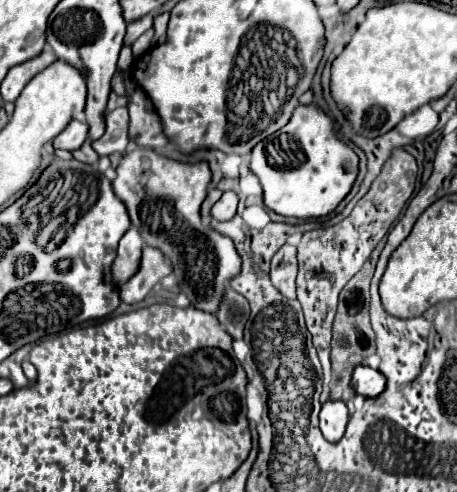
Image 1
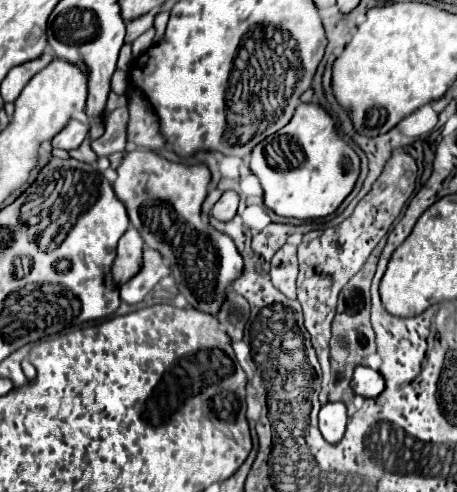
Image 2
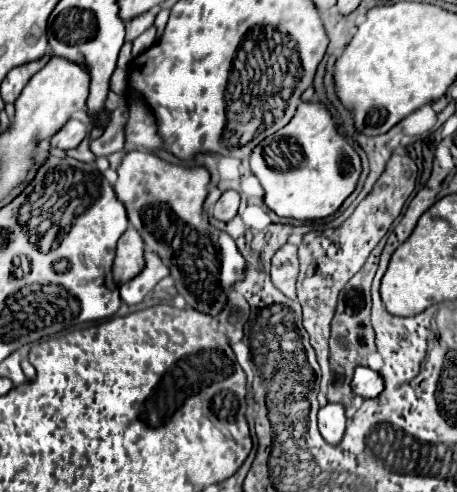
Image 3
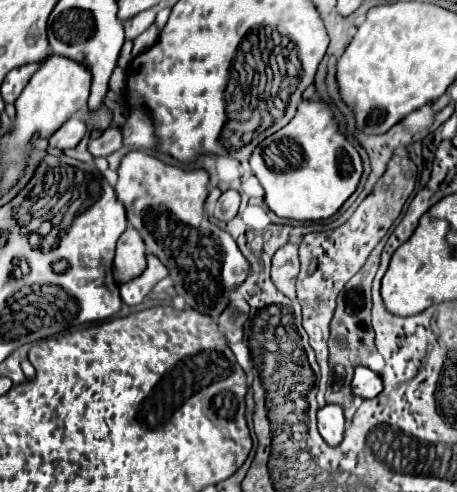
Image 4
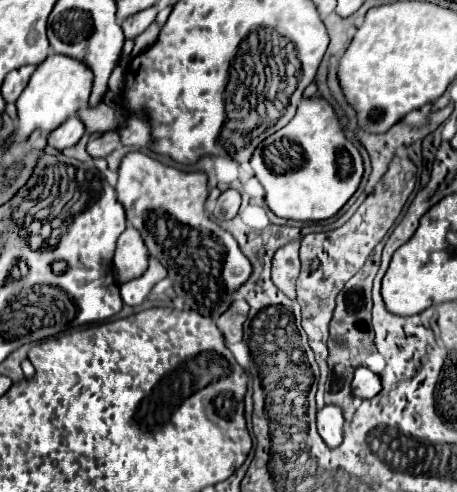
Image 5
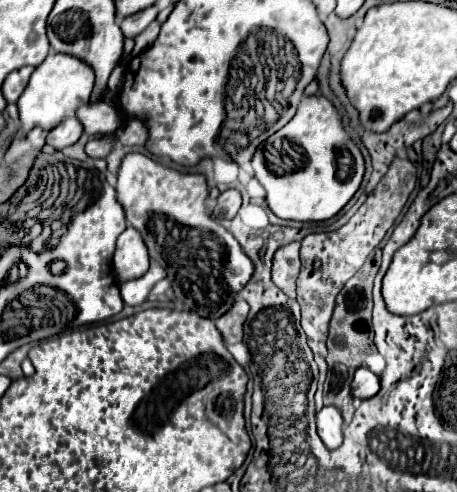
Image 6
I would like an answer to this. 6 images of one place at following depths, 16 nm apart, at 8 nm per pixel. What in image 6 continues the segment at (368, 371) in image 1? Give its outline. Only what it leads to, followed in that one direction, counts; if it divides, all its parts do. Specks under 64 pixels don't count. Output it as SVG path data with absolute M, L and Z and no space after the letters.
M358 368L352 380L352 394L356 398L372 398L380 392L380 378L368 368Z

